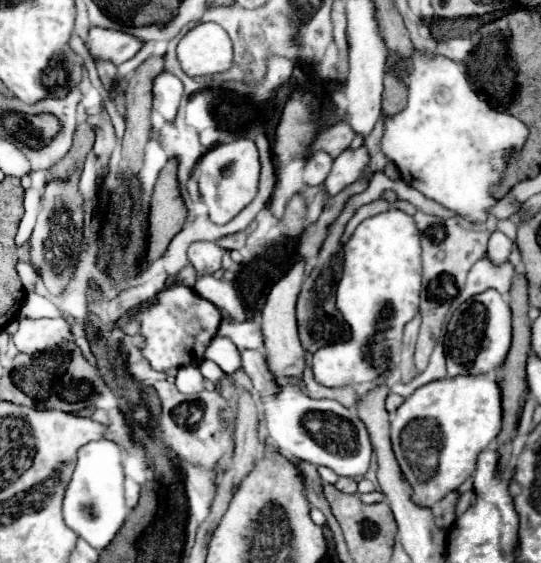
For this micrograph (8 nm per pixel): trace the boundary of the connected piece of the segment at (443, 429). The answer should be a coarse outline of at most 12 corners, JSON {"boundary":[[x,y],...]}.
{"boundary":[[489,375],[419,387],[391,417],[411,501],[435,509],[501,427]]}

